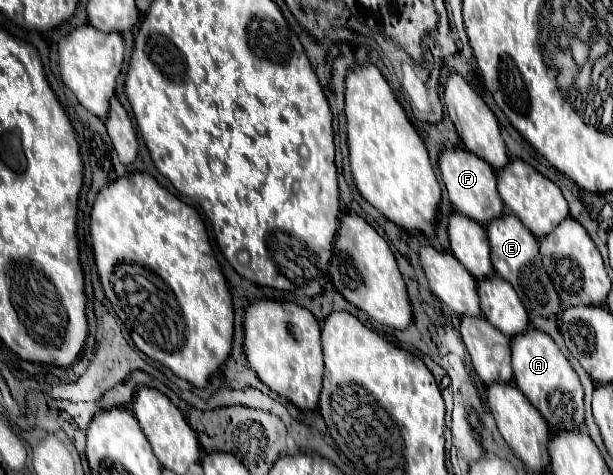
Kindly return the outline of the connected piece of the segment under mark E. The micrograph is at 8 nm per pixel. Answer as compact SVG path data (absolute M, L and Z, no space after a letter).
M507 213L499 219L493 219L487 225L487 235L489 235L489 243L491 243L491 261L493 261L495 273L513 285L513 289L517 291L519 299L523 301L525 309L539 317L559 315L561 299L549 279L549 273L543 267L537 237L531 235L529 229L511 213Z

